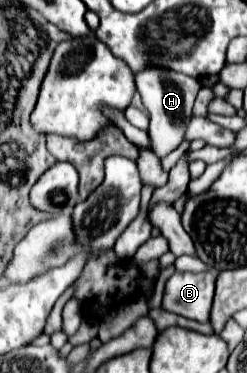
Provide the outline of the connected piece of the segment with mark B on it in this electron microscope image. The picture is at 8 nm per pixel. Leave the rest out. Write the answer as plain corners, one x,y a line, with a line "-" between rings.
174,271
164,285
162,309
206,323
210,317
216,275
210,271

